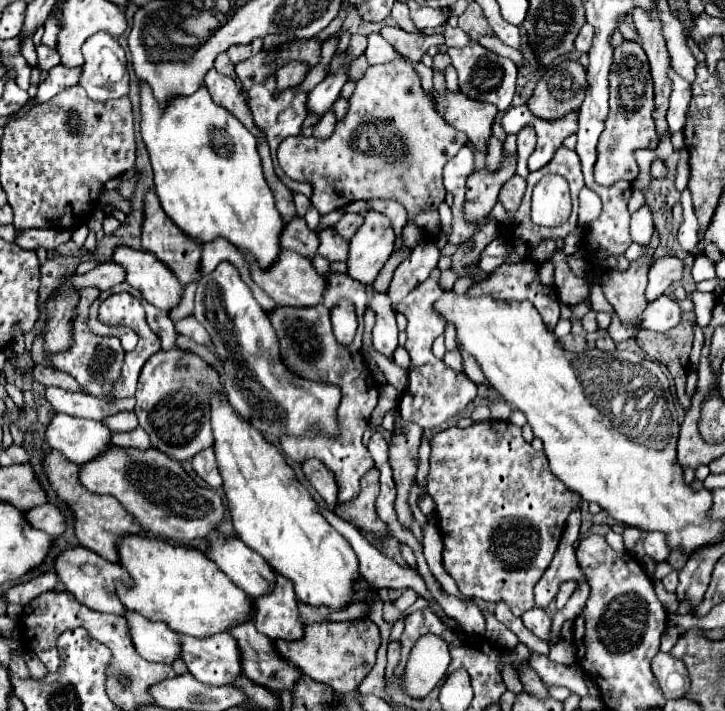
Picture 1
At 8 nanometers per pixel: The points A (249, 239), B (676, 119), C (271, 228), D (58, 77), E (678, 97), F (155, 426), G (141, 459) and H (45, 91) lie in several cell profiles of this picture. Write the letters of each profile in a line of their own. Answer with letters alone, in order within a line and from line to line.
A C
B E
D H
F
G

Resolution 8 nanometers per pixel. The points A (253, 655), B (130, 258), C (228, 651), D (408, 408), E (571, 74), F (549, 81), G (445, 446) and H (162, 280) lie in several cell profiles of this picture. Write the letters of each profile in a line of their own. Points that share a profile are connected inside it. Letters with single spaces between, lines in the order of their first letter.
A
B H
C
D
E F
G

